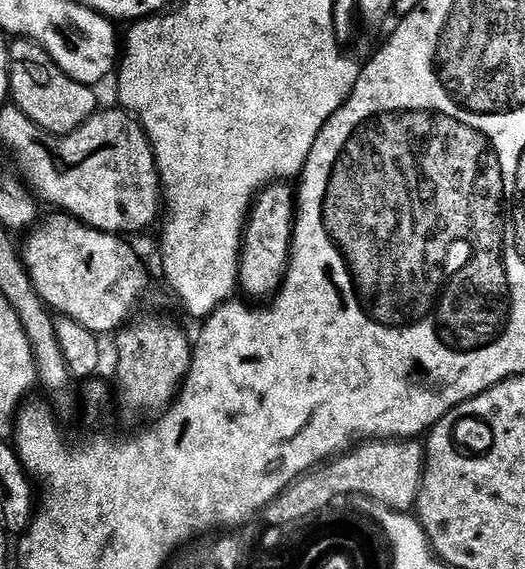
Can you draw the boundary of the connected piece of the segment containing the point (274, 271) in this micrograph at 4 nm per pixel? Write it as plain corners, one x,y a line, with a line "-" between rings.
271,185
254,200
243,234
243,250
239,257
239,287
247,295
271,297
283,286
293,252
297,195
287,185

